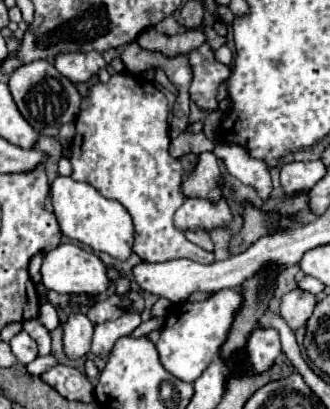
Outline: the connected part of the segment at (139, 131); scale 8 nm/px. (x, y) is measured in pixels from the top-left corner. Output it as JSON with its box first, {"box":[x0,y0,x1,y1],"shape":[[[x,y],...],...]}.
{"box":[72,73,214,263],"shape":[[[114,73],[108,83],[94,83],[88,93],[82,97],[80,113],[76,117],[76,137],[72,141],[72,179],[90,183],[100,195],[108,199],[120,201],[126,211],[134,219],[136,239],[134,239],[134,253],[140,255],[148,263],[164,263],[172,259],[192,259],[198,263],[214,263],[214,253],[200,249],[198,245],[190,243],[180,229],[174,227],[172,217],[176,209],[186,199],[180,191],[180,183],[184,173],[192,169],[192,163],[198,159],[196,155],[186,155],[182,159],[174,159],[168,153],[170,137],[168,137],[168,101],[164,93],[150,81],[142,77]]]}

